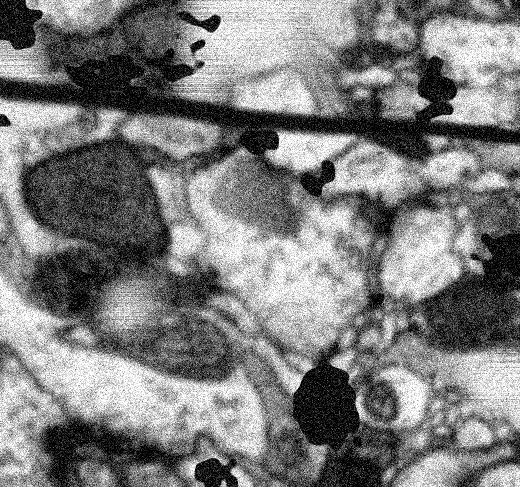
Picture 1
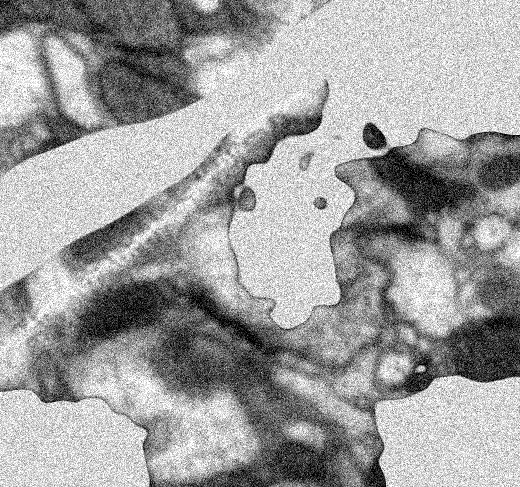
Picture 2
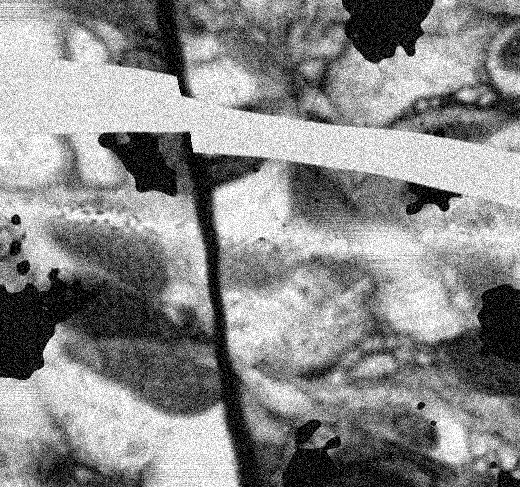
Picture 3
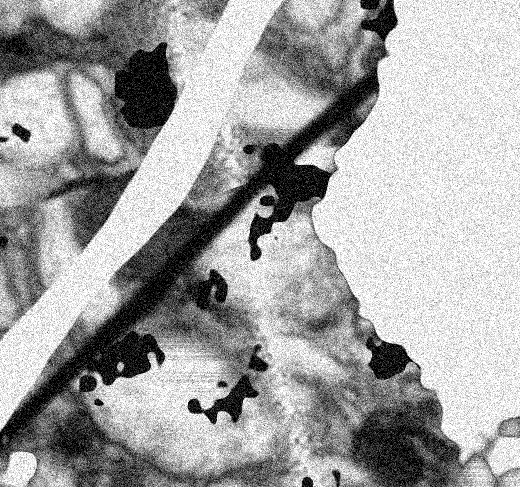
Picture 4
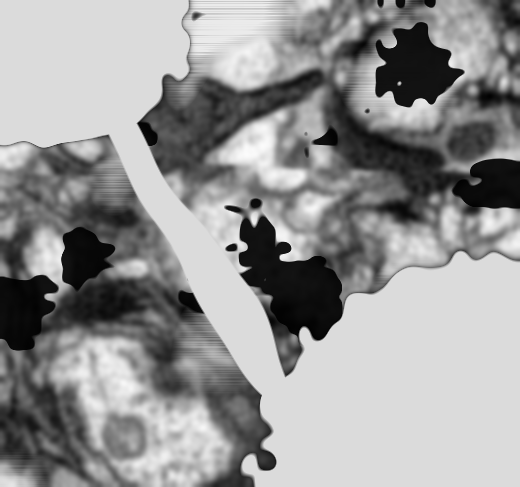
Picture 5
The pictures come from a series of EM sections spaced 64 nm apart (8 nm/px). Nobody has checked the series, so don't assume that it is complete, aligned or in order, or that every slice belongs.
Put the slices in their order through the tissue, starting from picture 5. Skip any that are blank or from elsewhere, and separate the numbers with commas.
5, 2, 4, 3, 1

